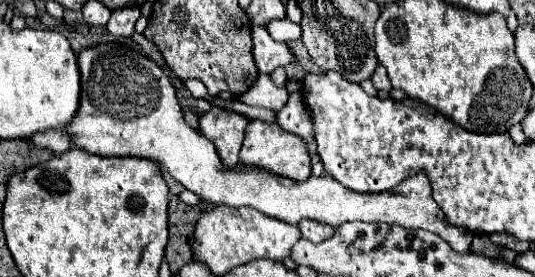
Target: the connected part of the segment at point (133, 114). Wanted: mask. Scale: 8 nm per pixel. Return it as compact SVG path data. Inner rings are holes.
M99 43L83 49L79 53L79 71L81 75L81 107L73 119L73 123L67 127L67 131L73 135L73 141L77 147L91 151L101 157L139 157L139 159L151 159L157 161L161 167L165 167L177 181L183 183L185 189L199 195L203 201L209 201L213 205L229 205L229 207L253 207L269 217L275 217L279 221L297 225L301 219L313 219L319 223L327 223L331 227L337 227L347 221L365 221L365 223L393 223L401 225L405 229L425 229L431 233L437 233L443 237L455 251L469 251L469 245L473 241L471 231L461 231L461 227L449 227L449 221L445 219L445 213L431 197L431 187L425 175L413 175L411 179L405 179L399 187L393 191L385 191L379 195L369 193L355 193L337 183L333 177L309 177L303 183L283 179L279 175L269 175L267 171L259 171L253 167L237 165L235 169L225 169L219 161L219 155L211 141L201 137L193 127L189 127L183 119L181 107L175 97L175 89L169 81L169 77L143 53L129 45L121 43Z

